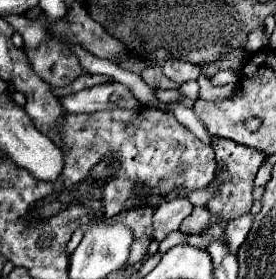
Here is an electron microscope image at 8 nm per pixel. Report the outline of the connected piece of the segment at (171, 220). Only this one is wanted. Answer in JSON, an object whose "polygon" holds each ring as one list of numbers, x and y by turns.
{"polygon":[[183,197,161,203,155,209,155,215,153,215,153,235,155,235,155,239,163,241,167,233,177,231,181,221,191,213,191,209,193,209,193,205,189,203,189,199,183,199]]}

